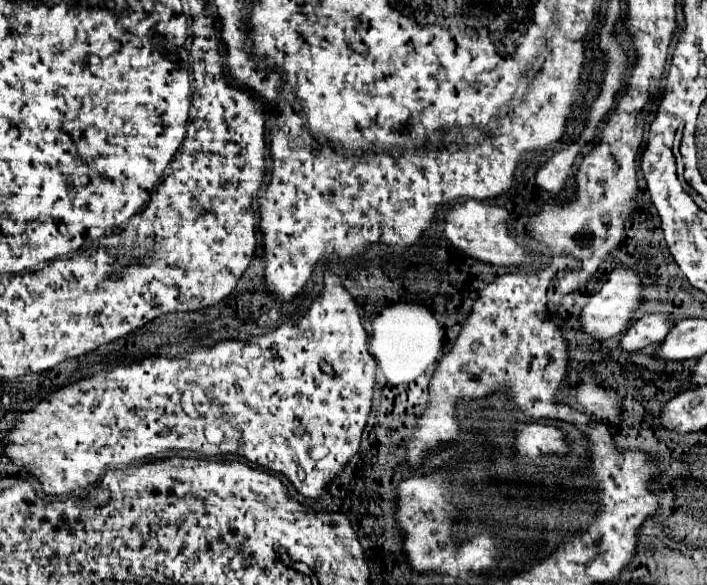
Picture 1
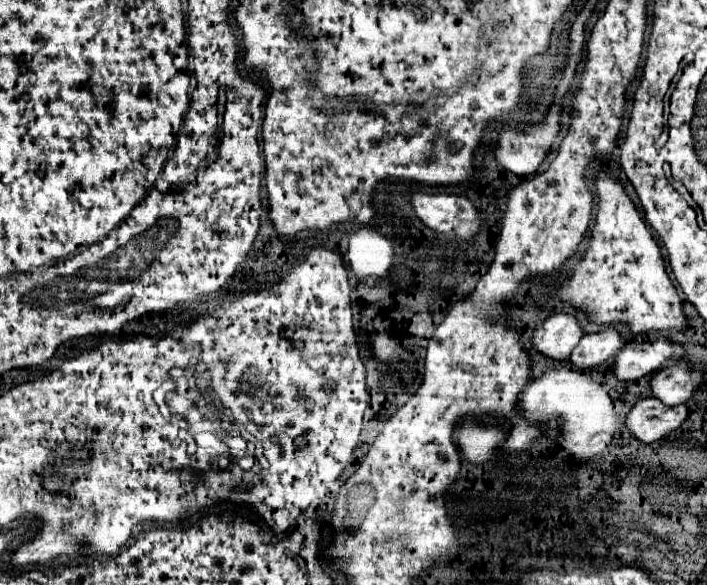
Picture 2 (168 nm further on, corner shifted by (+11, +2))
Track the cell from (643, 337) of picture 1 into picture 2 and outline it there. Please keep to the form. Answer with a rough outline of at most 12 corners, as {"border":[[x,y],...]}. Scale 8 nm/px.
{"border":[[617,330],[585,334],[569,360],[591,368],[627,342]]}

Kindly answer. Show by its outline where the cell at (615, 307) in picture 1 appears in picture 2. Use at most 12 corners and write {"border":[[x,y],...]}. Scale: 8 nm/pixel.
{"border":[[557,312],[535,330],[533,346],[567,360],[585,332]]}

